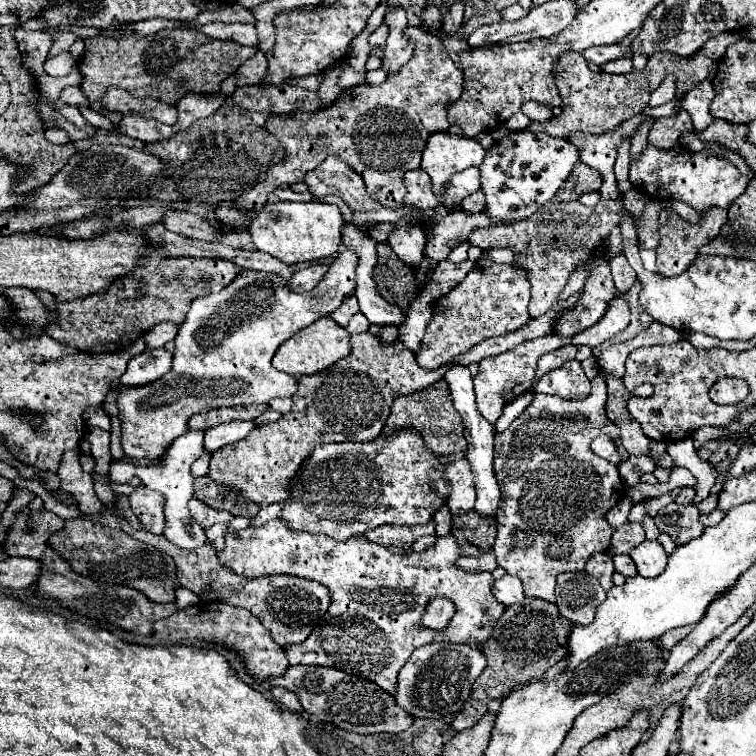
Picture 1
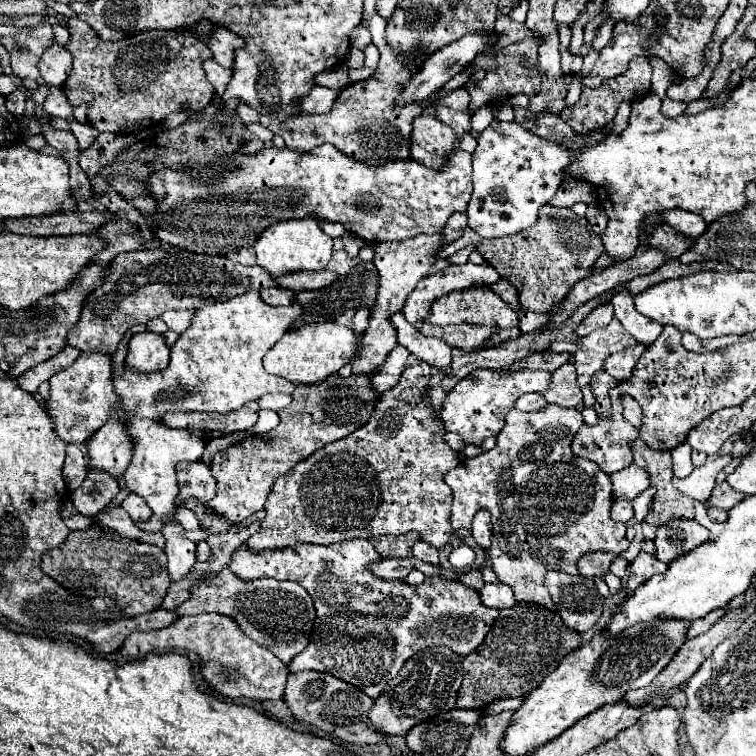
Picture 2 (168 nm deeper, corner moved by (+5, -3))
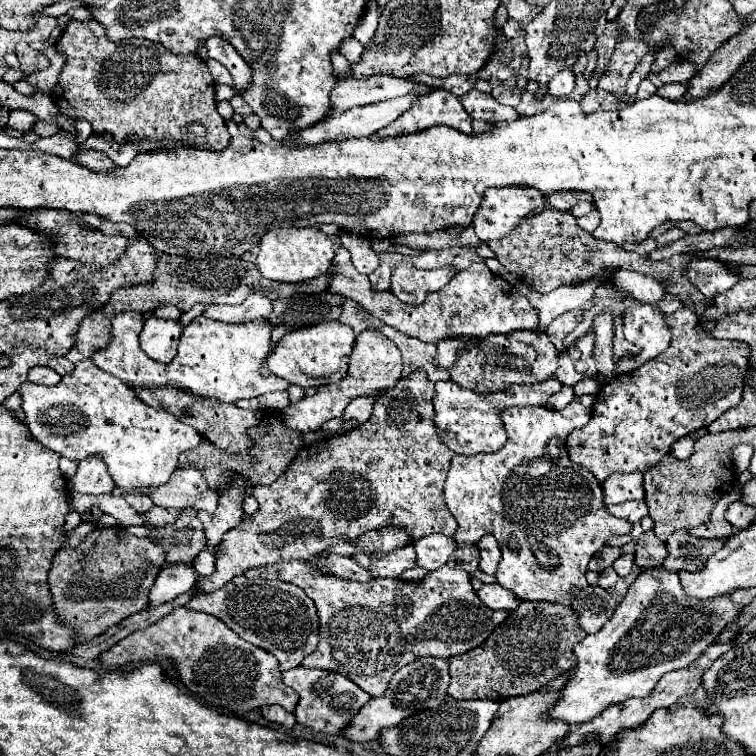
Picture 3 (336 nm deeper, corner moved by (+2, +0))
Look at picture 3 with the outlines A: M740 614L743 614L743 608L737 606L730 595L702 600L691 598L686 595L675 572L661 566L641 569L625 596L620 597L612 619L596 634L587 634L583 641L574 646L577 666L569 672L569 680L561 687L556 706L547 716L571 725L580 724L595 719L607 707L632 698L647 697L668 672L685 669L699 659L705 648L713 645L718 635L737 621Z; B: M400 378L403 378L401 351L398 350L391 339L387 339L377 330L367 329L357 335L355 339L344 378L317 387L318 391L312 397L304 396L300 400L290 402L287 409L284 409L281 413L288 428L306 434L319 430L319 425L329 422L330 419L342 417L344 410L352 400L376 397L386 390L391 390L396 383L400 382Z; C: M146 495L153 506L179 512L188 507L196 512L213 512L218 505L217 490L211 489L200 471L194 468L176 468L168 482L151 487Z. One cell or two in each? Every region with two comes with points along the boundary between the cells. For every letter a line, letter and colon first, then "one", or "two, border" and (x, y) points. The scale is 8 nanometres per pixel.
A: one
B: one
C: one

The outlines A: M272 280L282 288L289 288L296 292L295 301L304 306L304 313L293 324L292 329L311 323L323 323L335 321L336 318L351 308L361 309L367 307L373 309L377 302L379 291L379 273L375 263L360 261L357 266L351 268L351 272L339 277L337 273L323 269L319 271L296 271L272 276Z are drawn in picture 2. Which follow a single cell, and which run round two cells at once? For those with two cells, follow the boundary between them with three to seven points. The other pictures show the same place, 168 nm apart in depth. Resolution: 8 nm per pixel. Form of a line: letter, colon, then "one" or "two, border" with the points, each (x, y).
A: two, border (338, 276), (328, 285), (319, 289), (307, 289), (296, 292)

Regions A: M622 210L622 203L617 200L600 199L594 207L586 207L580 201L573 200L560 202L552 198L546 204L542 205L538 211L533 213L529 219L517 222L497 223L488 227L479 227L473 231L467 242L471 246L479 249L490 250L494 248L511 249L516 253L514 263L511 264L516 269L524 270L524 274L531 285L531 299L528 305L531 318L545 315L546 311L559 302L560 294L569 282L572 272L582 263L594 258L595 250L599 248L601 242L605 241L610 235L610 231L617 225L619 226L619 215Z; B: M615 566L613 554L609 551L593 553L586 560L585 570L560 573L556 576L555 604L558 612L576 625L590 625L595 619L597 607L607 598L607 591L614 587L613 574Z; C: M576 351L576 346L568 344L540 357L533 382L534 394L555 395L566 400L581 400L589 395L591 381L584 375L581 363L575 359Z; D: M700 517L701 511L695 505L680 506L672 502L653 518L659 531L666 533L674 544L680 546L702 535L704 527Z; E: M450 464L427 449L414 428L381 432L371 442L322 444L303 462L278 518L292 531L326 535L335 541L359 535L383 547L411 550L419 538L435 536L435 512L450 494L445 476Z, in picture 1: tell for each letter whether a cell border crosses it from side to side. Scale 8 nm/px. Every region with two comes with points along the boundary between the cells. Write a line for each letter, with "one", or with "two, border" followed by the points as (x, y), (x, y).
A: one
B: two, border (585, 569), (599, 582), (606, 592)
C: two, border (574, 359), (566, 360), (559, 367), (547, 371), (536, 382), (535, 386)
D: one
E: two, border (432, 520), (430, 519), (425, 523), (417, 525), (381, 524), (368, 530), (365, 535)

